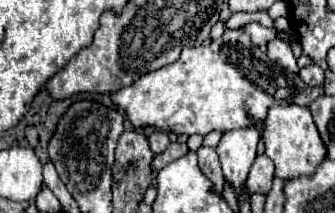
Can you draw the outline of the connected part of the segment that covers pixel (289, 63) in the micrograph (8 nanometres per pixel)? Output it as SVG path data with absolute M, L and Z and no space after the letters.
M272 39L272 41L268 41L268 57L270 57L274 63L282 65L284 69L290 69L292 73L298 73L298 71L300 71L298 65L296 65L296 57L292 55L290 45L288 45L286 41L282 41L282 39Z

